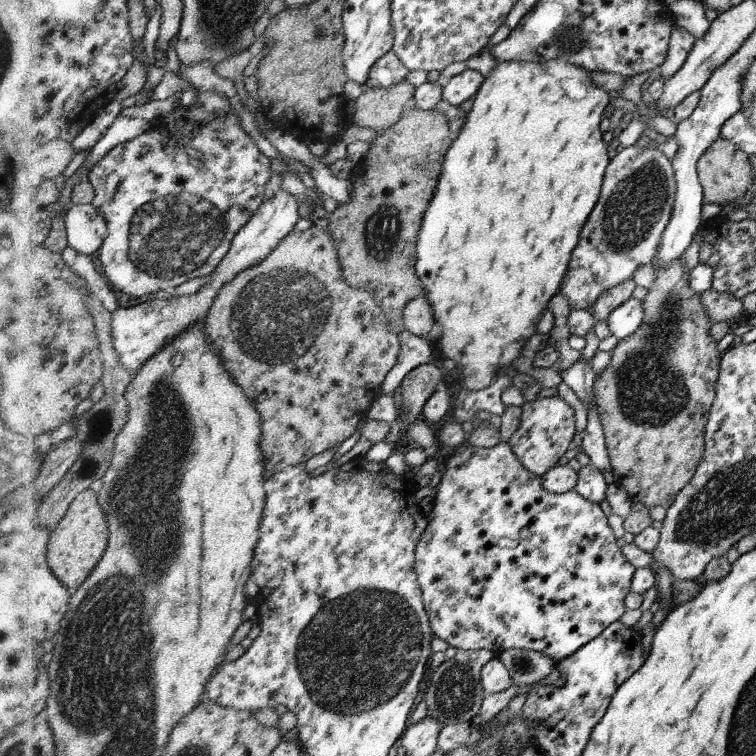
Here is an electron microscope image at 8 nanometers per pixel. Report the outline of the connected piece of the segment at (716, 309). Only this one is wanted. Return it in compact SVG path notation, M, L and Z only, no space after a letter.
M713 289L702 292L700 300L714 323L727 323L728 320L739 318L744 311L742 301L733 295L718 293Z

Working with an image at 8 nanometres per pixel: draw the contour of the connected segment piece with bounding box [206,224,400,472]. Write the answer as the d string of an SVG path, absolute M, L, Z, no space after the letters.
M314 224L304 232L290 232L278 247L262 263L256 264L248 271L242 272L237 279L228 284L216 300L215 306L206 318L207 334L212 347L220 353L225 360L228 371L234 376L238 385L244 388L247 396L259 409L264 422L263 450L266 454L266 464L272 465L272 472L282 471L284 466L290 464L300 465L306 463L315 455L323 453L332 446L340 446L347 438L352 436L360 424L360 420L367 418L367 412L376 398L382 394L382 384L388 372L398 362L400 353L400 340L390 330L389 320L382 306L374 300L374 294L361 287L352 287L343 278L342 264L339 262L338 250L328 230L319 230Z

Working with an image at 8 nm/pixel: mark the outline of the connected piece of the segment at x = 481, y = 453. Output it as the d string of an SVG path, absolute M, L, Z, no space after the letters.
M500 441L491 448L478 449L470 444L456 448L456 453L448 460L446 472L437 486L433 505L432 512L427 514L428 532L423 533L424 540L419 540L420 552L415 552L415 572L420 572L419 588L424 588L423 604L428 604L427 616L432 616L432 632L450 644L450 647L464 651L492 650L496 656L508 649L535 651L558 664L568 659L568 656L575 655L626 613L624 598L631 590L630 578L634 578L634 566L628 564L628 560L620 552L614 532L608 526L606 516L602 514L602 508L598 503L584 499L574 489L561 494L547 492L541 478L523 466L507 443Z

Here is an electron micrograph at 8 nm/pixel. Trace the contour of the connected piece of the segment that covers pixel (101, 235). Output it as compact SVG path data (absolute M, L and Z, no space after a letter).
M94 204L70 205L66 216L71 248L86 255L96 254L103 248L109 236L109 225Z

